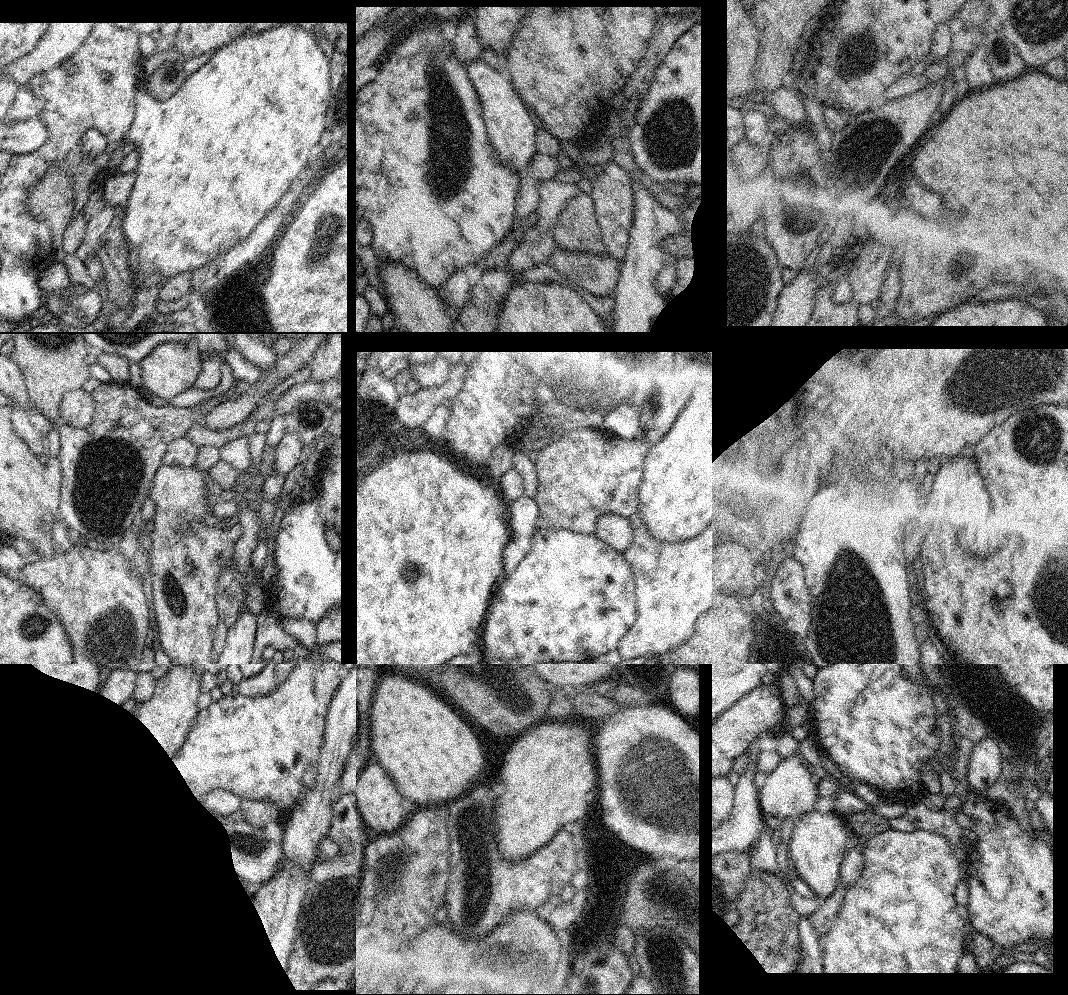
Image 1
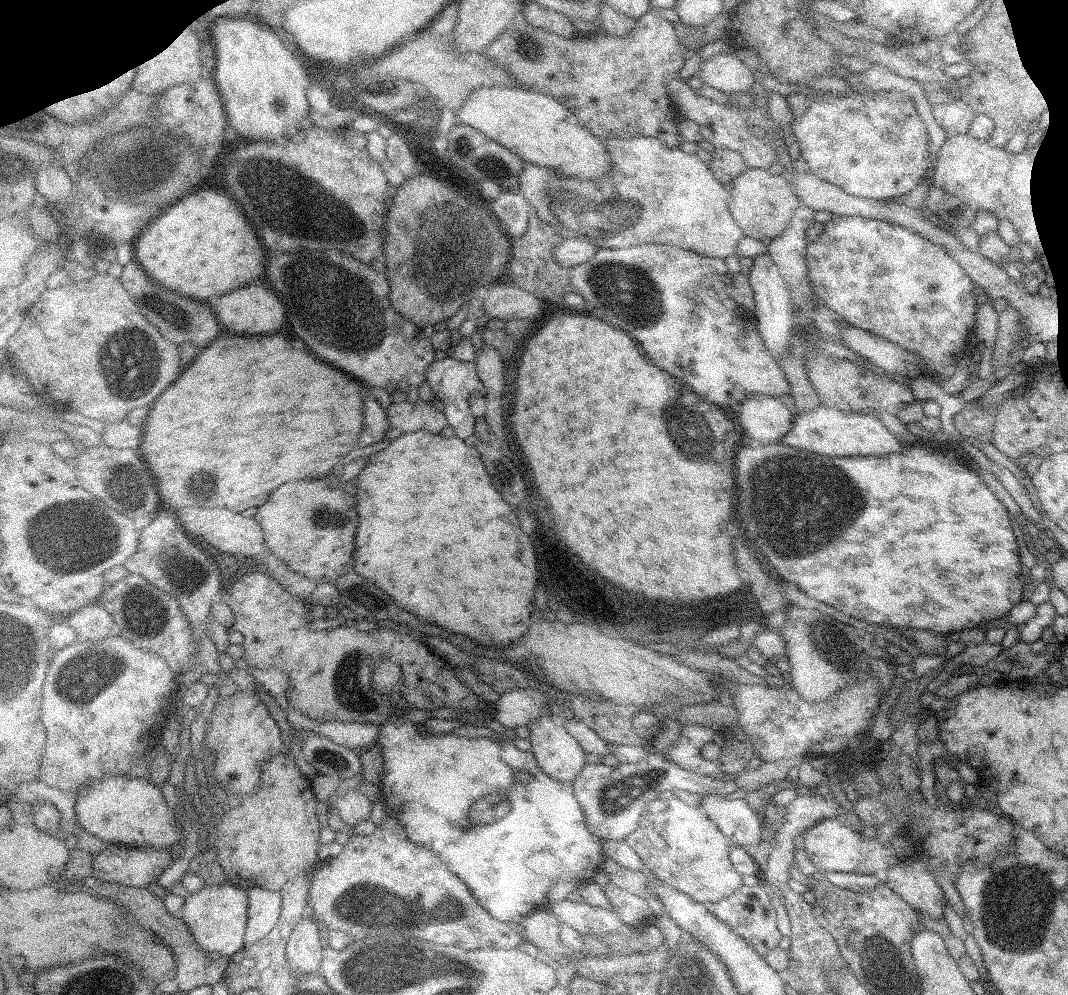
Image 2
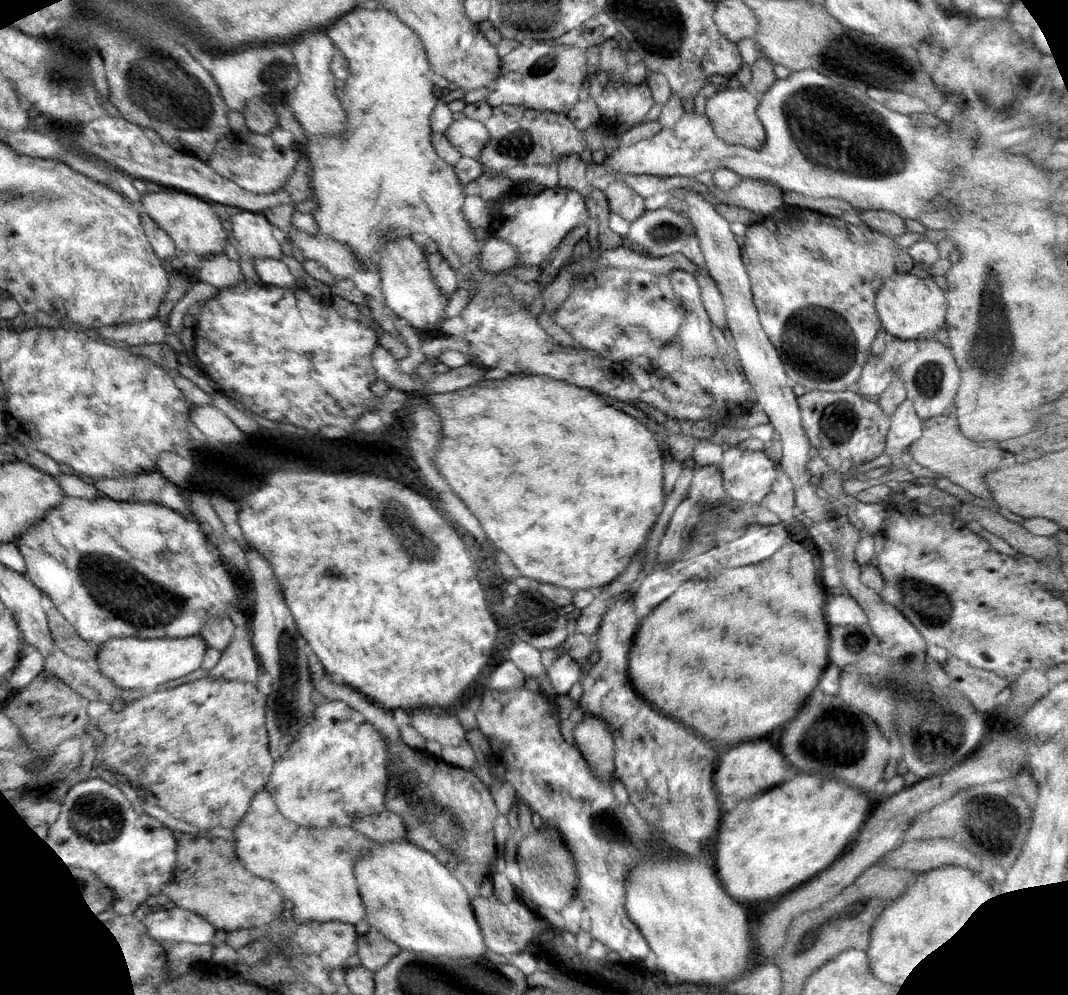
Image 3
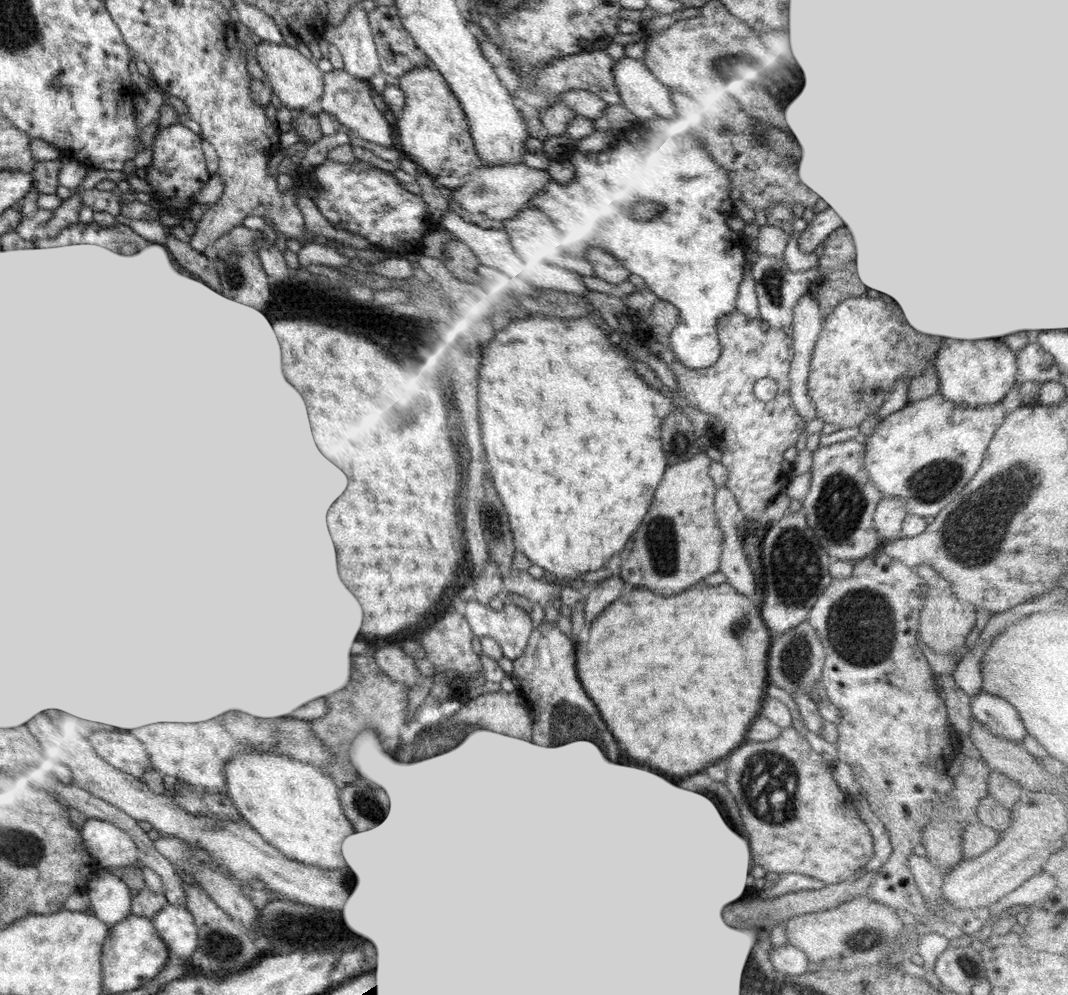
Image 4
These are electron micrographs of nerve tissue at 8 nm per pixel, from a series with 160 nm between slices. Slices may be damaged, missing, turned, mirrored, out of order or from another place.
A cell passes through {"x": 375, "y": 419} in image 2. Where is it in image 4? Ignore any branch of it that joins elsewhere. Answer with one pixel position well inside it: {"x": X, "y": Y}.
{"x": 609, "y": 591}

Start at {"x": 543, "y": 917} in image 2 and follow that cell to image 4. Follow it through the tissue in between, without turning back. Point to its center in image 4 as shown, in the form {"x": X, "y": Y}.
{"x": 643, "y": 94}

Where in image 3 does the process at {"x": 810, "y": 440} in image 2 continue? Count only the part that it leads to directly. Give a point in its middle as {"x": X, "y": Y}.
{"x": 138, "y": 663}

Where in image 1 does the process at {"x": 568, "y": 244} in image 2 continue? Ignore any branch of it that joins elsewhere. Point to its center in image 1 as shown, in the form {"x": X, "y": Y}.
{"x": 614, "y": 529}

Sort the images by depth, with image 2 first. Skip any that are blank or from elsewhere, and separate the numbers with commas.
2, 4, 1, 3

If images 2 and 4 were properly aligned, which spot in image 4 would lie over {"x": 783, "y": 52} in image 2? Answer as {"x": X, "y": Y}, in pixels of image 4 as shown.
{"x": 53, "y": 833}

